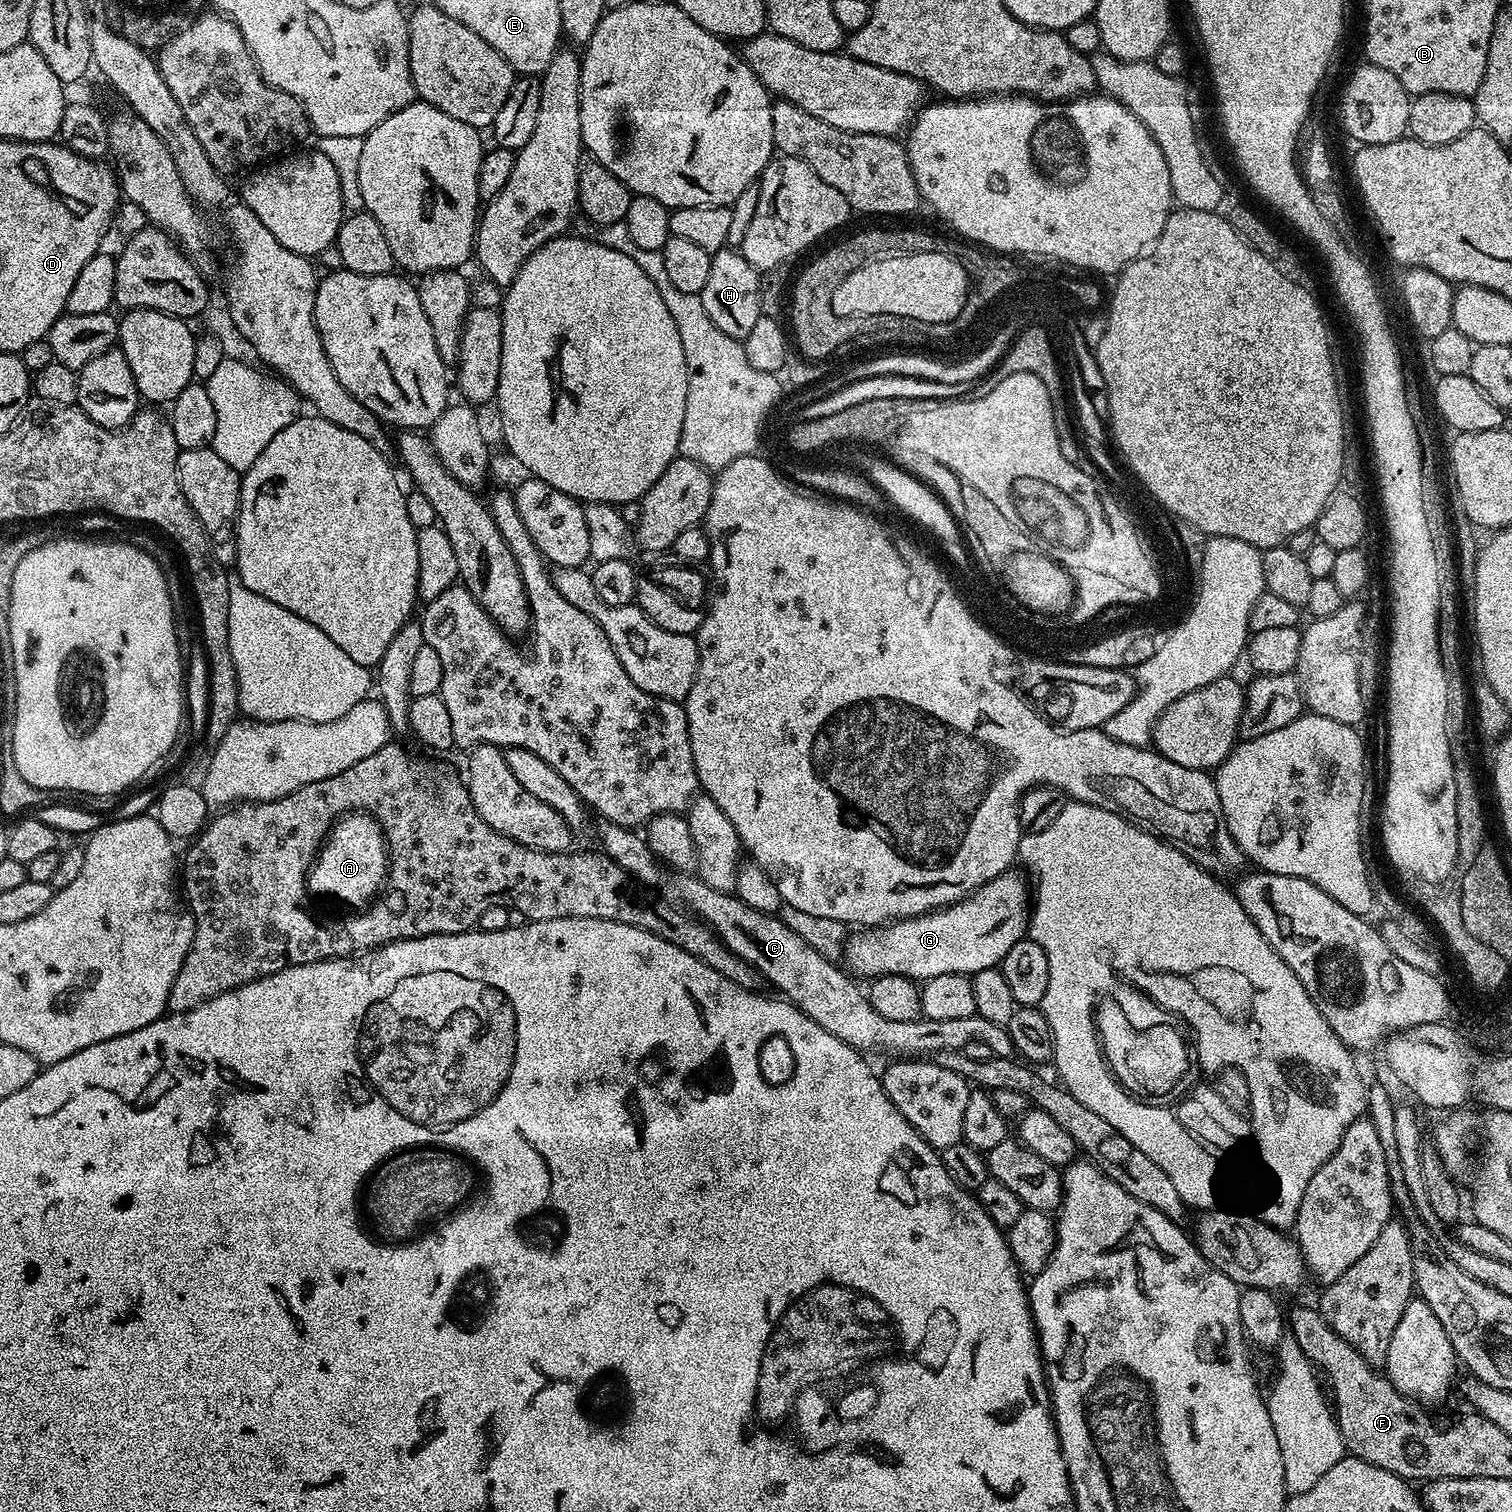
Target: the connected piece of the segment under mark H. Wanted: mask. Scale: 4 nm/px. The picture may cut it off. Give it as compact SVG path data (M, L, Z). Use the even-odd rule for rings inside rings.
M727 246L712 253L710 262L710 278L706 278L706 286L699 292L702 306L706 306L706 314L710 314L710 322L722 330L722 334L730 334L730 338L743 342L750 330L754 330L754 322L762 315L760 311L760 277L761 273L750 262L746 262L744 253Z

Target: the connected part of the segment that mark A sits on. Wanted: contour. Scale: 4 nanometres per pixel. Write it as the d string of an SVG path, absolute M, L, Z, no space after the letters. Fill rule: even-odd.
M349 812L341 816L333 824L328 836L316 854L316 861L308 872L308 891L313 897L325 896L328 900L337 900L345 904L348 910L363 910L376 899L388 875L388 845L384 838L384 830L373 816L366 812Z

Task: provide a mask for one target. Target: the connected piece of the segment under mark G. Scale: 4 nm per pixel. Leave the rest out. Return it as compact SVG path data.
M1009 870L956 904L936 908L921 916L853 931L843 947L843 963L857 977L898 974L917 982L925 982L940 974L972 978L977 972L995 968L1006 954L1010 954L1014 942L1028 936L1033 893L1029 881L1021 876L1016 870Z

